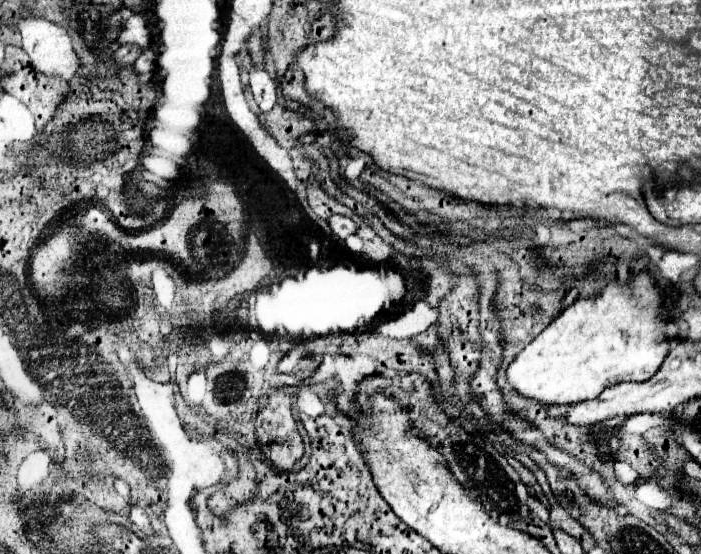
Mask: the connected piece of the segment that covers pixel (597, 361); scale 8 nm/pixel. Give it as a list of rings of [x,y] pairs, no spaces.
[[[641,272],[639,276],[629,276],[627,282],[609,282],[593,298],[577,300],[511,360],[505,370],[507,382],[525,398],[543,406],[559,406],[597,398],[605,388],[619,382],[649,380],[669,354],[669,340],[661,328],[667,322],[663,296],[657,296],[657,292],[661,290],[655,286],[655,280]]]

